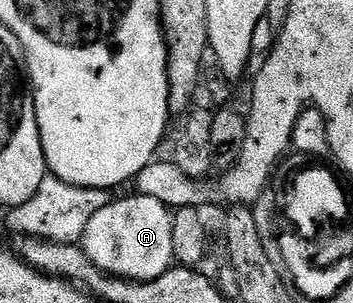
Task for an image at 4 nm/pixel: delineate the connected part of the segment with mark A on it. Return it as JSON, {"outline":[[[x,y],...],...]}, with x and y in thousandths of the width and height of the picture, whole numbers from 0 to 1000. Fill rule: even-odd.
{"outline":[[[385,637],[382,653],[337,653],[306,663],[286,700],[263,700],[252,739],[241,739],[232,818],[263,858],[280,891],[317,904],[334,917],[354,917],[363,931],[428,931],[456,911],[470,891],[487,888],[496,848],[490,845],[490,739],[487,696],[456,660],[433,660],[422,647]]]}

